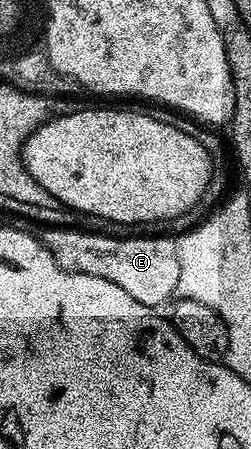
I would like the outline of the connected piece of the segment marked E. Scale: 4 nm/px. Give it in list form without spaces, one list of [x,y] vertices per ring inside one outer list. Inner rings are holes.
[[[52,226],[42,231],[41,241],[62,270],[67,270],[70,274],[81,272],[89,276],[101,276],[101,280],[117,284],[117,288],[129,292],[133,300],[141,300],[141,304],[146,306],[162,307],[162,302],[170,303],[175,294],[181,266],[177,260],[174,237],[110,238],[104,234]]]

